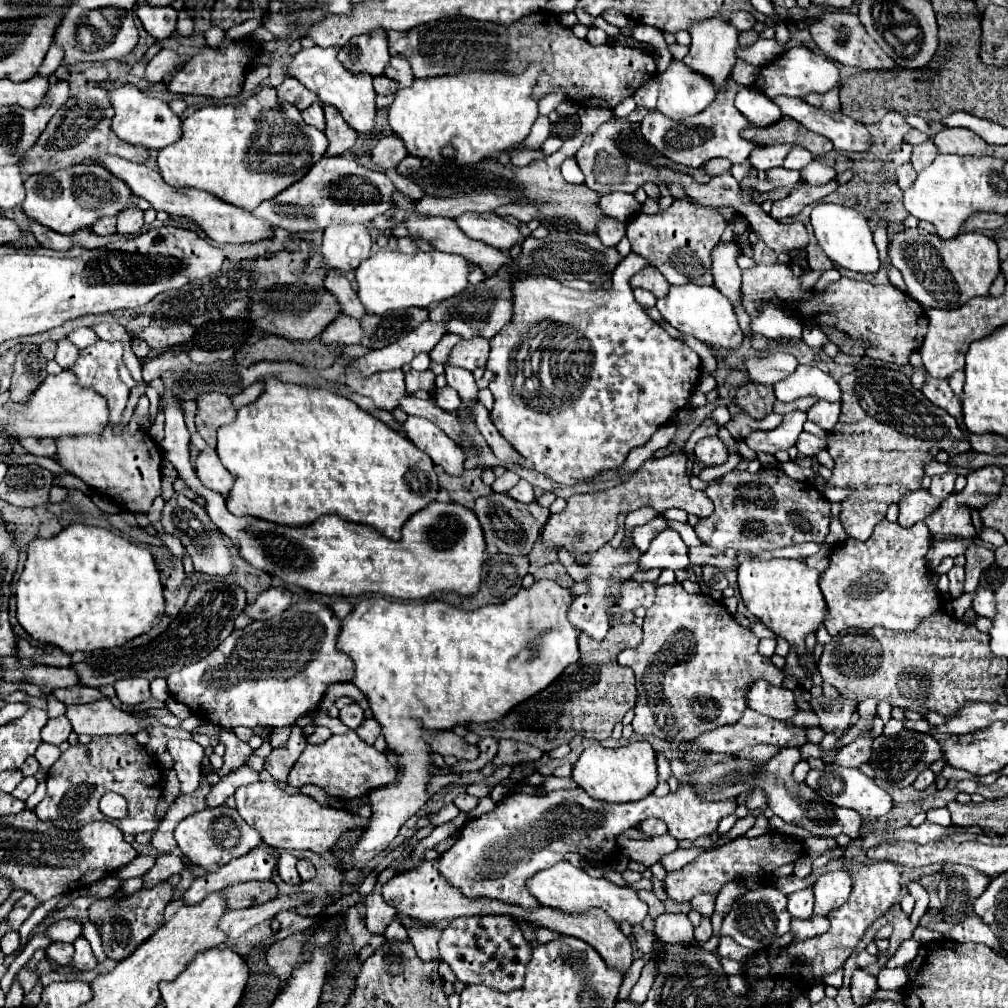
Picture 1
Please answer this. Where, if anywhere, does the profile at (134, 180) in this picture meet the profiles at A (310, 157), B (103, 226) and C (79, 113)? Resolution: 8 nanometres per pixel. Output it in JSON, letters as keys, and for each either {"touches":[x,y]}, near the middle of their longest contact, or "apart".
{"A":{"touches":[204,190]},"B":"apart","C":{"touches":[120,157]}}

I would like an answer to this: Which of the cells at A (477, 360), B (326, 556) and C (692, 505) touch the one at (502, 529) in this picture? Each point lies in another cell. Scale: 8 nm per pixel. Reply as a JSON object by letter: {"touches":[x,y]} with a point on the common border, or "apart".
{"A":"apart","B":{"touches":[482,532]},"C":{"touches":[544,525]}}

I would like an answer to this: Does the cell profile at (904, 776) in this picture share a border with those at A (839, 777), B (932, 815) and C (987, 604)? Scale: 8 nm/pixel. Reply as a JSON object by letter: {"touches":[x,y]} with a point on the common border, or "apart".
{"A":{"touches":[879,785]},"B":"apart","C":"apart"}

